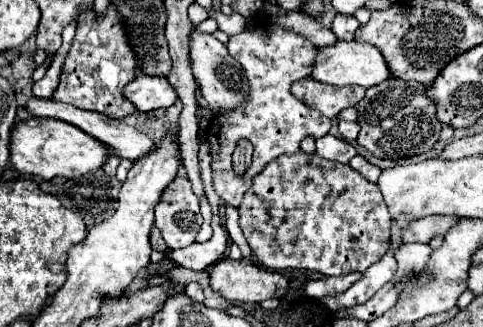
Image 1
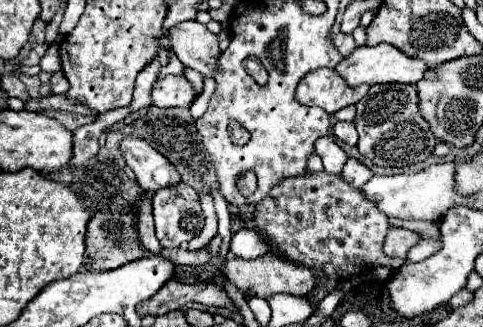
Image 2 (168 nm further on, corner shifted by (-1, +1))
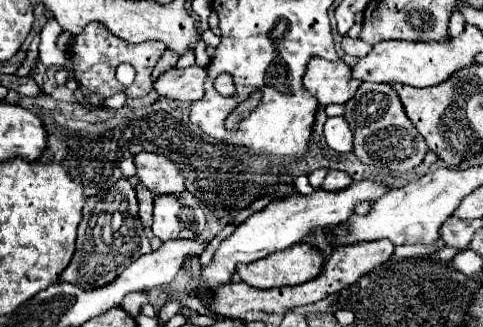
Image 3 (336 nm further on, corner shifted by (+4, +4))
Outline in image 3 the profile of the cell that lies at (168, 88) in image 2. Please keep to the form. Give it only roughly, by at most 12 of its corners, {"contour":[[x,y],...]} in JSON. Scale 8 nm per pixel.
{"contour":[[206,67],[170,69],[154,83],[162,99],[204,97]]}

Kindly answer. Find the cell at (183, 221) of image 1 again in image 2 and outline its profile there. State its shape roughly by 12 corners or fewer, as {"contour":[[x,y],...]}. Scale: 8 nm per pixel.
{"contour":[[185,182],[153,194],[167,250],[203,230],[199,196]]}

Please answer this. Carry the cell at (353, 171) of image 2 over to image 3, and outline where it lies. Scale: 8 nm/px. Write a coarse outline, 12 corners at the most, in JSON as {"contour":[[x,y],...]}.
{"contour":[[328,171],[322,189],[342,191],[352,179],[342,171]]}

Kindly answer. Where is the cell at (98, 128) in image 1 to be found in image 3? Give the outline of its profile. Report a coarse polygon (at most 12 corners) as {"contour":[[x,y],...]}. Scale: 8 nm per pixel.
{"contour":[[138,153],[140,183],[154,195],[186,191],[180,167],[164,155]]}

